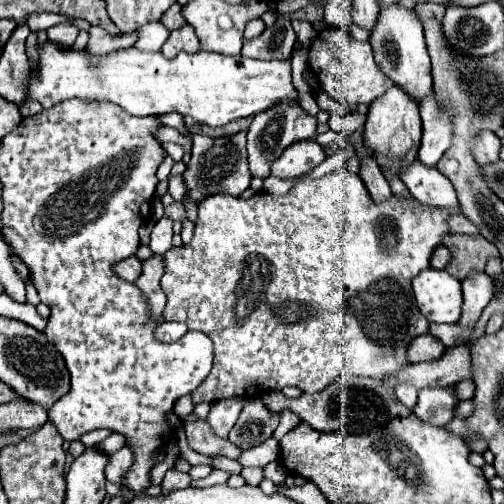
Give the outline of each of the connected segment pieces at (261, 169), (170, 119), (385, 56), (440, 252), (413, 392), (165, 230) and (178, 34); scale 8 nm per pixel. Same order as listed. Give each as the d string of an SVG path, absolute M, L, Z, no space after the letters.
M280 100L268 110L258 112L248 128L248 164L252 168L252 176L266 178L270 174L270 164L276 160L276 156L282 154L286 146L298 140L314 138L314 132L316 132L316 118L310 116L306 110L302 110L298 102Z
M171 112L168 114L157 115L160 123L163 126L169 126L176 129L180 134L190 137L191 133L184 123L184 117L177 112Z
M390 4L380 10L374 28L370 30L370 44L374 50L374 60L378 68L402 90L406 90L416 100L424 98L424 92L432 88L432 66L430 56L424 42L422 22L418 20L412 8L404 8L400 4Z
M440 246L434 254L432 254L432 260L430 260L430 266L432 268L446 268L448 262L452 260L452 252L446 248L446 246Z
M398 384L396 396L398 396L398 400L402 400L402 404L406 404L412 410L418 402L418 388L414 388L412 384Z
M164 216L152 228L150 250L152 254L164 254L168 248L172 248L172 220Z
M184 24L178 30L172 30L168 40L166 40L166 44L162 46L162 54L166 58L172 58L172 56L176 56L182 50L184 52L192 52L192 54L202 50L200 48L200 40L198 40L198 36L196 36L196 32L194 32L194 28L190 24Z

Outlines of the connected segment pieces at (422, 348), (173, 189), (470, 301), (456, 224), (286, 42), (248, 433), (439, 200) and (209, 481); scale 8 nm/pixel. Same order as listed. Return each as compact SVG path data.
M422 334L416 340L412 340L412 344L408 348L408 360L412 364L432 362L432 360L438 360L444 354L444 350L446 350L446 346L438 338L434 338L432 334Z
M174 176L172 180L168 180L170 186L170 194L174 198L174 202L184 202L184 184L182 184L182 176Z
M472 272L462 280L464 312L458 324L474 324L486 304L492 300L492 278L486 272Z
M454 216L450 220L450 230L458 234L480 234L480 228L474 222L470 222L466 216Z
M278 18L274 26L262 32L262 36L244 42L242 56L256 60L284 60L290 56L294 44L296 44L296 34L292 32L290 20Z
M262 398L246 400L236 426L230 432L230 442L242 450L254 448L268 440L280 422L280 412L270 412Z
M420 160L402 168L400 180L422 204L434 208L458 208L458 198L450 180L446 180L436 168L424 166Z
M216 470L214 474L210 474L204 479L193 480L191 486L196 488L205 488L215 484L222 484L228 480L228 476L230 476L230 474L228 474L228 472L224 472L224 470Z

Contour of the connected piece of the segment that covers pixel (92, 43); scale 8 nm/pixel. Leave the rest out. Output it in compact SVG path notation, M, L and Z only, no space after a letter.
M90 26L88 30L90 40L88 40L88 50L92 54L108 54L114 50L122 50L122 48L130 48L136 40L136 34L120 34L120 36L108 36L108 32L100 26Z

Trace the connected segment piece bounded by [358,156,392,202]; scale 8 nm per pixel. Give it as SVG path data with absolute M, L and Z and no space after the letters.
M372 156L360 160L360 172L358 172L358 174L360 174L360 178L364 180L364 184L366 184L370 196L372 196L374 200L384 202L384 200L388 200L388 196L392 196L390 186L388 186L388 182L386 182L386 178L384 178L378 162L376 162Z

